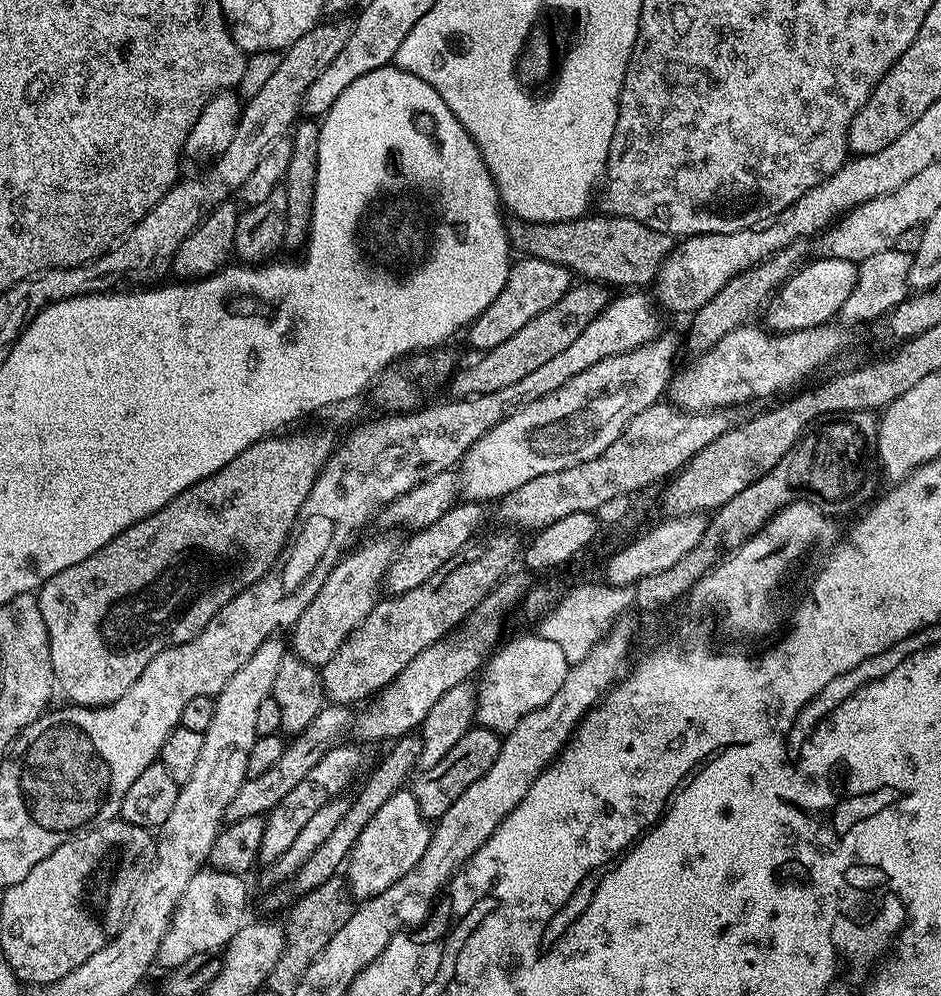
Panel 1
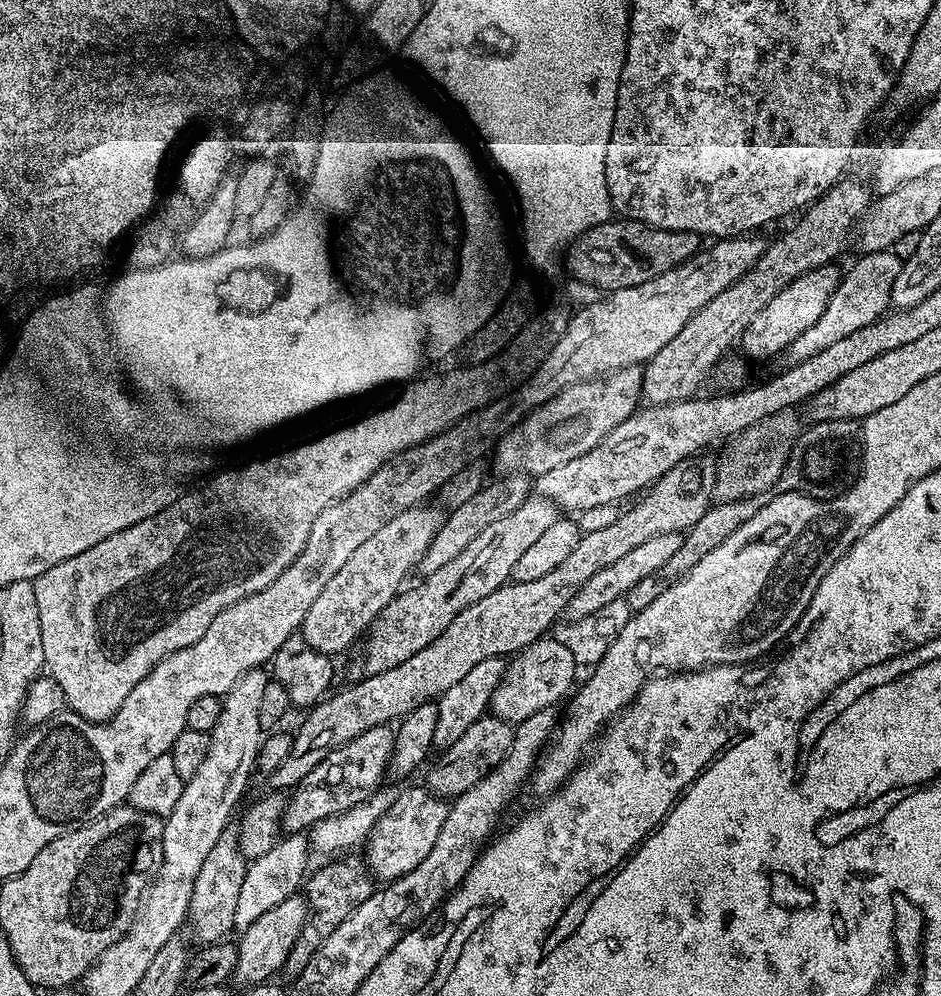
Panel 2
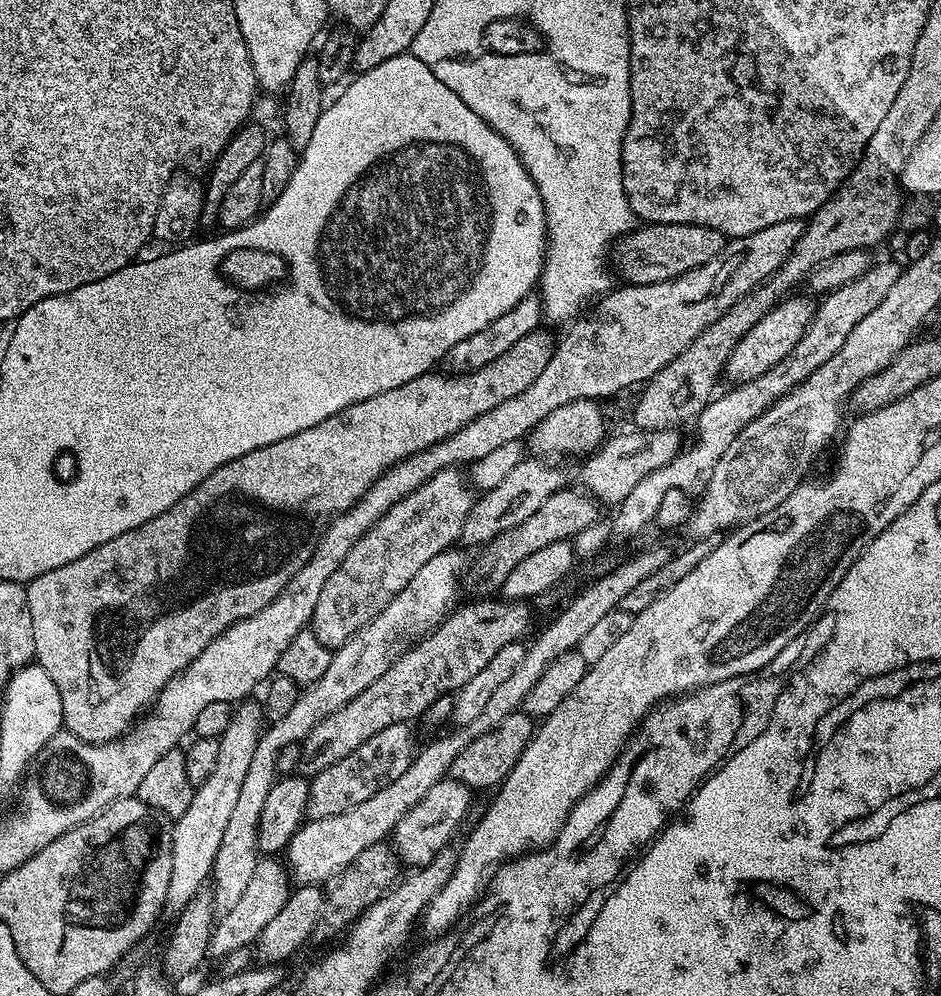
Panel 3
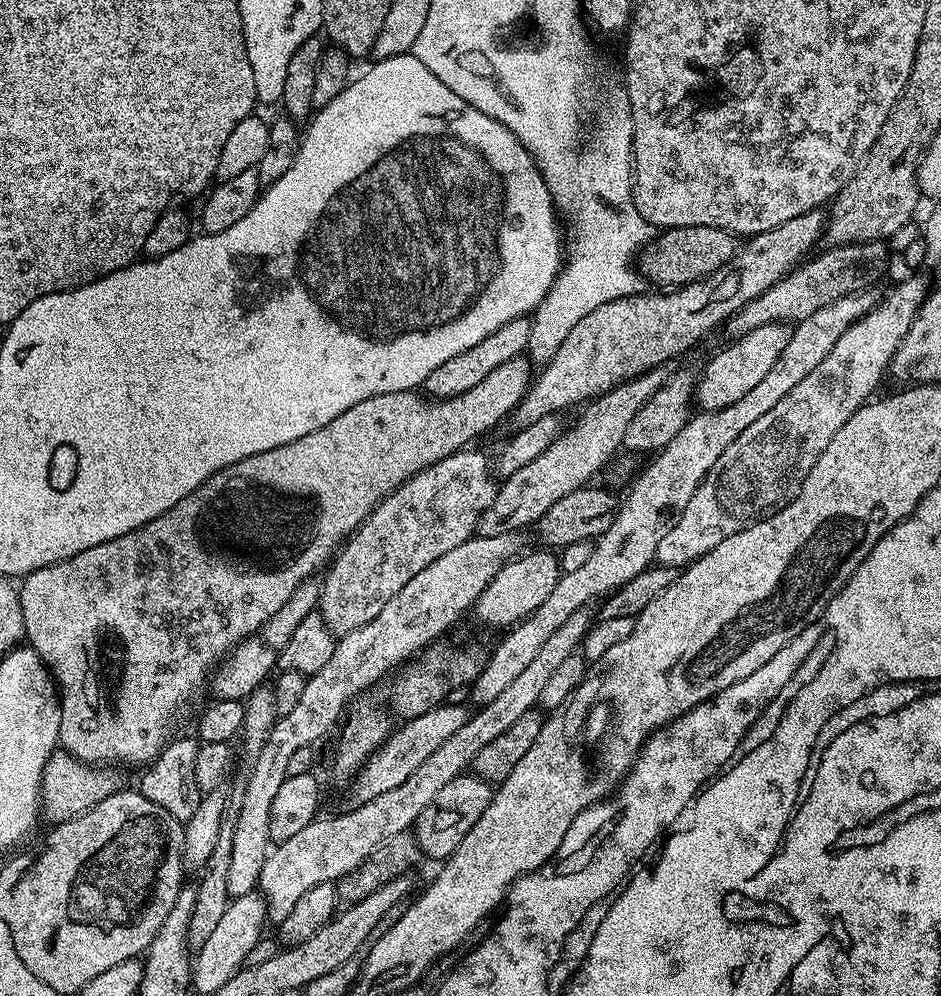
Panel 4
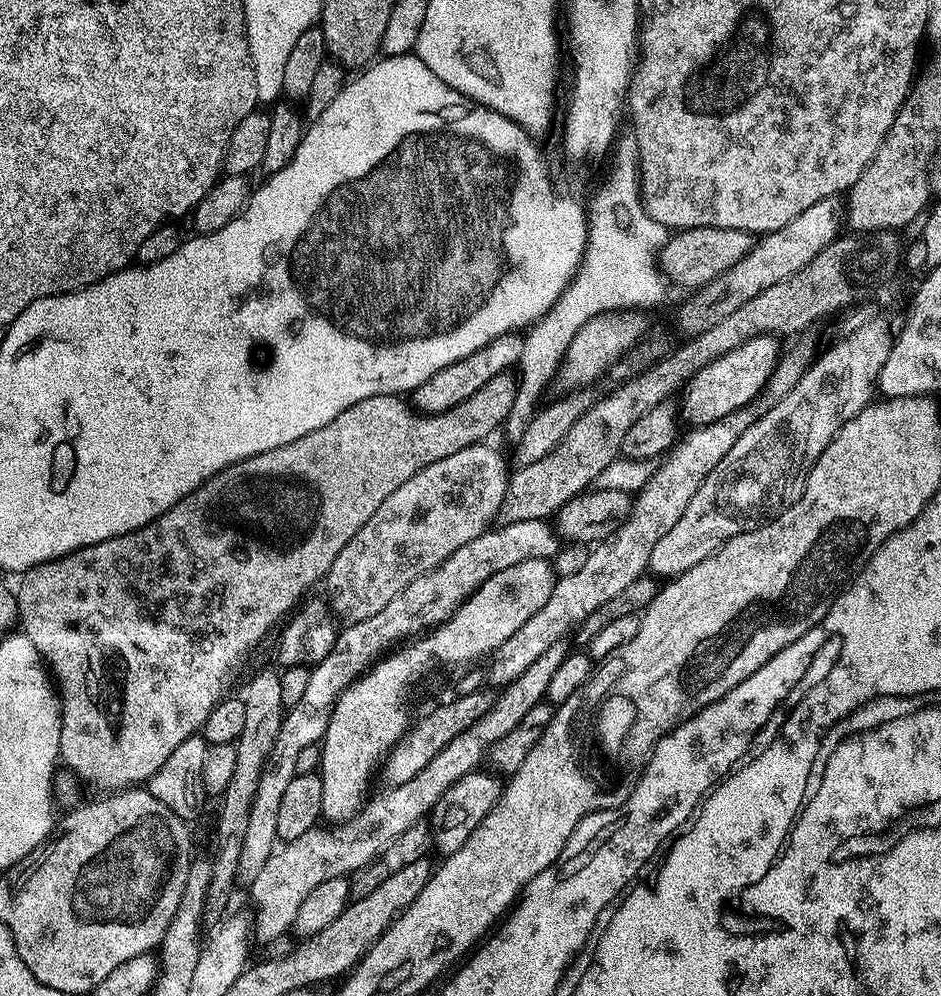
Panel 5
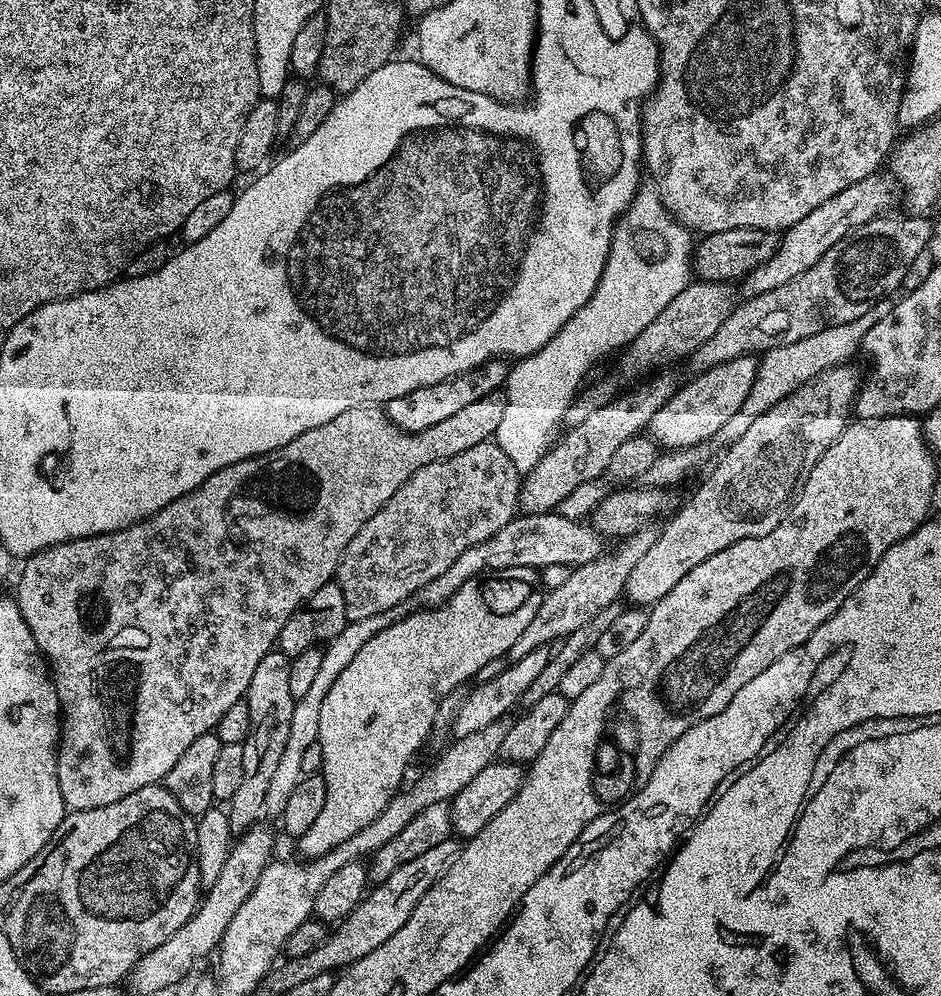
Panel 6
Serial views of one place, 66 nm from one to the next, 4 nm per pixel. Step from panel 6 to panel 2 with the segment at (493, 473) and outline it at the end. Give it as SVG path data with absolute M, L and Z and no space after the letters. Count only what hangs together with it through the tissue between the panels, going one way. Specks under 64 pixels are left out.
M424 502L394 513L380 530L346 558L342 570L322 586L322 594L314 598L314 606L306 610L306 618L300 623L300 632L311 648L323 656L335 657L336 652L346 651L360 635L361 639L366 630L371 629L380 611L405 587L408 571L419 565L430 542L444 525L445 513L429 504Z

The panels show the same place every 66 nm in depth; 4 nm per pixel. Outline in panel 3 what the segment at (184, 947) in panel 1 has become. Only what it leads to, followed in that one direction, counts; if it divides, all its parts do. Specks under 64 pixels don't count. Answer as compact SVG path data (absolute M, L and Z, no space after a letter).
M456 551L434 554L434 558L430 558L430 562L426 562L426 566L422 566L422 570L418 570L410 582L406 582L403 590L369 624L362 626L362 630L355 632L343 646L333 651L326 674L301 691L293 708L283 718L278 718L278 722L268 724L261 731L258 746L254 746L254 759L246 769L246 779L242 782L234 811L230 814L230 823L222 833L222 846L218 846L218 854L214 858L210 880L214 885L217 909L224 910L238 902L253 877L258 861L258 818L262 816L262 806L277 782L276 767L282 750L291 744L300 744L308 737L310 730L322 722L322 718L346 706L346 702L362 694L370 682L378 682L378 678L386 674L394 657L401 651L400 640L415 642L427 636L453 611L457 603L456 583L464 572L464 556Z

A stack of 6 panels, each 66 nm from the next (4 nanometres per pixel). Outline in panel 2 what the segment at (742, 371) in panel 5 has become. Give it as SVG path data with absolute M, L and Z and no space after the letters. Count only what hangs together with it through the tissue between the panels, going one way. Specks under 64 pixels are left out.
M829 266L810 270L806 274L802 274L802 278L796 278L794 282L790 282L790 286L786 286L786 290L781 290L754 317L754 322L750 322L750 326L746 326L742 348L745 348L756 360L768 360L771 356L778 355L779 352L780 355L787 353L791 344L799 336L806 334L806 330L810 330L810 326L814 326L814 322L818 322L818 318L822 318L822 310L826 310L841 279L841 269Z

